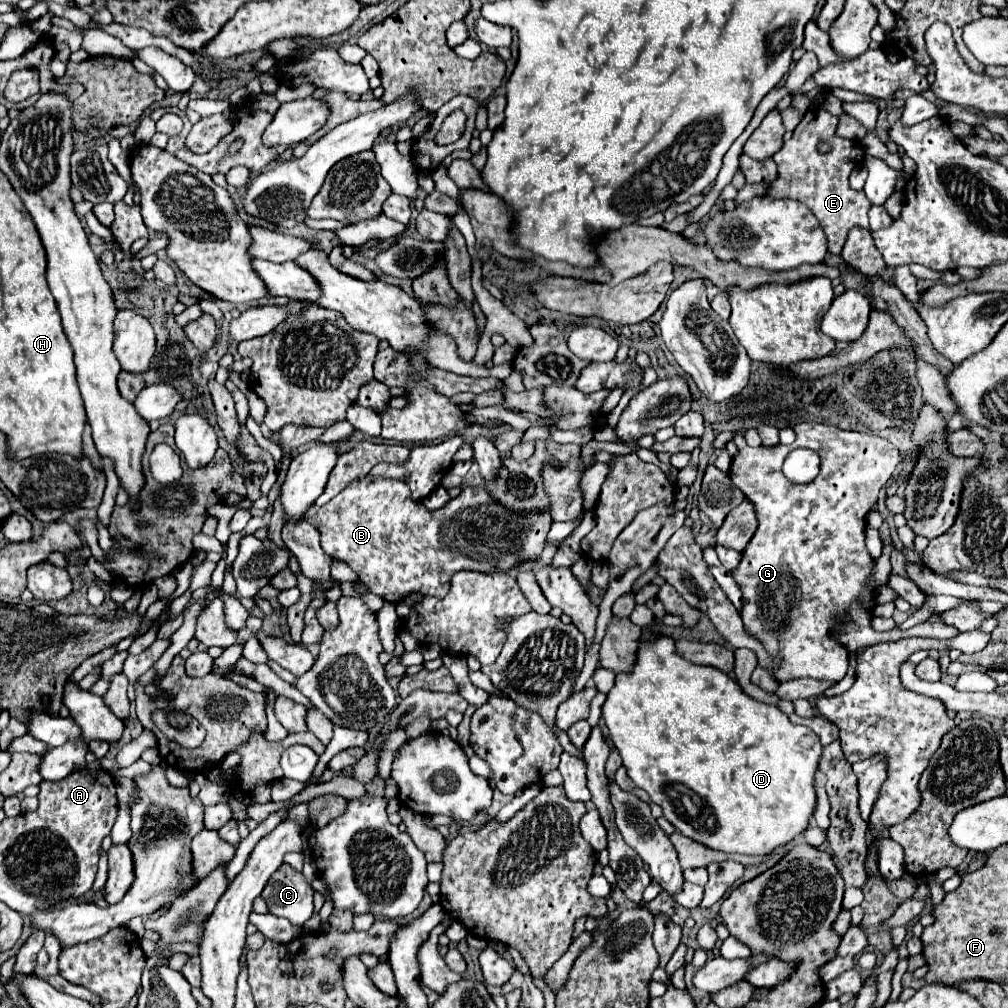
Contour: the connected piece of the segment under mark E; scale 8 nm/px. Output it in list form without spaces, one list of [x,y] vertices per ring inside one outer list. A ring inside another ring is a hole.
[[[812,107],[810,111],[806,111],[792,137],[784,141],[782,149],[772,155],[778,165],[778,177],[768,185],[766,195],[774,199],[782,197],[804,203],[820,221],[820,227],[824,227],[824,233],[828,237],[828,251],[840,255],[848,231],[854,225],[868,227],[868,211],[872,203],[866,199],[864,191],[856,191],[848,183],[852,169],[864,161],[864,147],[854,139],[840,137],[836,133],[836,127],[838,117],[830,115],[826,109]],[[820,143],[828,143],[832,149],[828,153],[820,153]]]

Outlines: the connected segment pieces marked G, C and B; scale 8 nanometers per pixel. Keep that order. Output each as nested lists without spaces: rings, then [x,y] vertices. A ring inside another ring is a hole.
[[[798,423],[794,425],[794,431],[796,441],[792,445],[780,443],[774,447],[750,447],[740,431],[736,431],[732,437],[732,443],[736,443],[738,451],[732,459],[728,475],[732,483],[744,491],[746,499],[754,503],[758,529],[744,549],[740,565],[730,573],[742,591],[744,607],[740,617],[746,631],[750,631],[750,635],[754,635],[754,639],[758,639],[778,661],[778,665],[768,671],[776,681],[790,681],[800,677],[840,681],[848,671],[848,649],[838,641],[834,631],[838,625],[850,621],[852,605],[860,603],[868,611],[874,611],[876,607],[876,593],[868,585],[874,559],[864,545],[866,515],[878,501],[880,489],[892,477],[900,461],[900,453],[890,441],[878,435],[842,431],[822,423]],[[798,447],[808,447],[822,459],[820,475],[806,485],[790,483],[780,471],[784,457]]]
[[[282,863],[270,877],[270,883],[262,889],[262,897],[272,915],[284,917],[296,927],[302,927],[314,913],[310,883],[288,863]]]
[[[364,477],[352,481],[344,491],[340,491],[326,505],[312,505],[304,521],[312,523],[320,531],[320,545],[332,559],[348,563],[360,577],[360,581],[376,595],[386,601],[400,601],[410,593],[418,591],[422,595],[446,597],[450,579],[456,571],[506,571],[520,561],[536,559],[542,553],[546,533],[552,525],[548,513],[540,515],[516,515],[498,503],[494,503],[484,487],[464,487],[456,499],[450,499],[442,509],[430,511],[422,503],[410,497],[410,489],[400,479],[384,477]]]

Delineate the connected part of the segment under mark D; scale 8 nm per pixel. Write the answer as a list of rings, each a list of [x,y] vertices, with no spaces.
[[[656,635],[652,641],[640,641],[638,643],[638,663],[634,663],[630,675],[616,675],[614,687],[608,691],[606,701],[602,705],[602,717],[606,721],[606,727],[610,731],[610,741],[618,749],[622,763],[628,771],[628,777],[644,789],[654,803],[658,803],[664,811],[664,817],[686,837],[718,851],[728,851],[728,853],[744,853],[744,855],[768,855],[776,847],[786,845],[792,841],[800,831],[808,827],[808,819],[814,811],[816,805],[816,793],[814,793],[814,773],[818,769],[818,761],[822,755],[822,745],[818,735],[804,727],[804,725],[794,725],[790,719],[774,705],[760,703],[746,695],[742,687],[730,679],[726,673],[718,671],[716,667],[702,667],[696,663],[686,663],[674,651],[676,639],[672,635]]]

